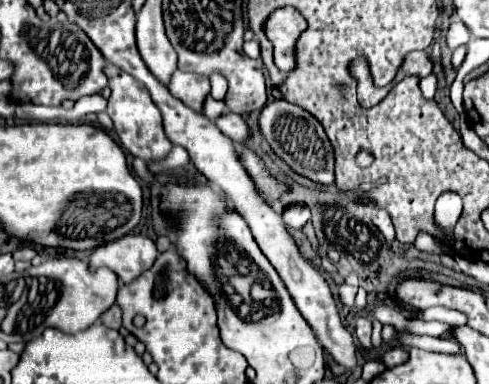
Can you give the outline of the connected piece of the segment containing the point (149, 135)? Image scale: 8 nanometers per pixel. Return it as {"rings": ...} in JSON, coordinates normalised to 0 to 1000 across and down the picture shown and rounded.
{"rings":[[[219,169],[215,195],[223,206],[227,253],[219,273],[219,299],[231,315],[231,331],[243,352],[243,367],[256,393],[264,393],[272,409],[284,409],[292,419],[325,419],[337,414],[354,383],[354,372],[333,346],[333,315],[329,294],[317,279],[317,268],[305,253],[305,237],[297,221],[288,221],[280,206],[264,201],[252,180],[239,180],[235,169]]]}

